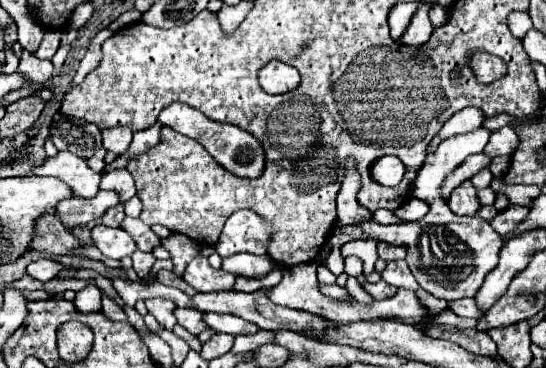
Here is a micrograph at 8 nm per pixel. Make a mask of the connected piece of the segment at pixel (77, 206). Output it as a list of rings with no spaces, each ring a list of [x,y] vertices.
[[[99,191],[99,195],[91,199],[79,199],[79,197],[63,199],[63,203],[59,203],[59,207],[55,209],[55,215],[67,229],[71,229],[99,219],[107,209],[115,207],[117,203],[119,195],[115,191]]]

